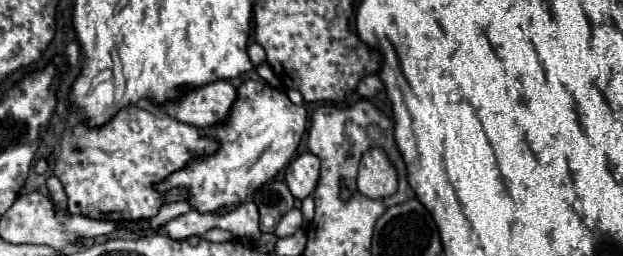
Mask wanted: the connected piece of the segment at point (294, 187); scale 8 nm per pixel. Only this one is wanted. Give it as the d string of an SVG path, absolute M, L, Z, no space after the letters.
M303 153L293 159L285 169L285 183L297 199L313 195L319 183L319 159L313 153Z

